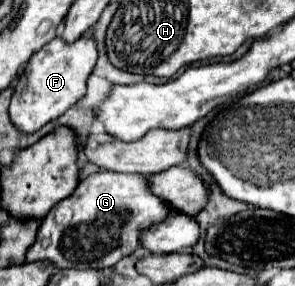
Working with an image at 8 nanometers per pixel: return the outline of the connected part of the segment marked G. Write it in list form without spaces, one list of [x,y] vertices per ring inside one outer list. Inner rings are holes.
[[[95,172],[75,192],[51,208],[51,212],[39,222],[35,244],[27,250],[25,262],[47,260],[55,268],[111,268],[121,258],[133,254],[137,248],[137,236],[145,226],[161,222],[169,214],[165,202],[159,202],[149,190],[145,176],[119,174],[119,172]]]

